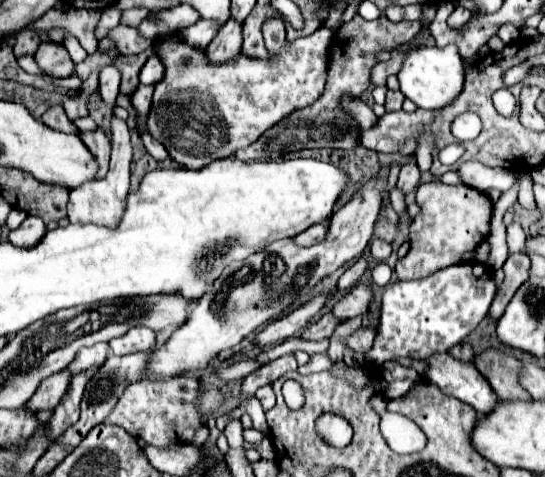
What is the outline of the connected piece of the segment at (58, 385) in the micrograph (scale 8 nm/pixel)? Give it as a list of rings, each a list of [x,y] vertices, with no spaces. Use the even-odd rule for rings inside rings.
[[[61,370],[53,376],[45,378],[41,382],[41,386],[37,388],[37,392],[33,394],[33,398],[27,402],[29,408],[33,412],[55,408],[59,404],[59,400],[65,396],[65,392],[69,390],[69,384],[71,384],[71,372],[69,370]]]

